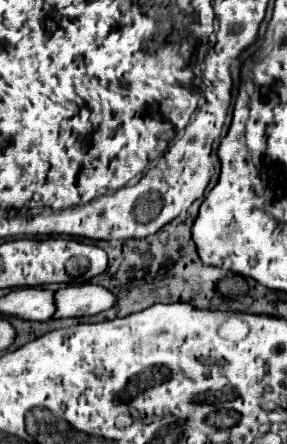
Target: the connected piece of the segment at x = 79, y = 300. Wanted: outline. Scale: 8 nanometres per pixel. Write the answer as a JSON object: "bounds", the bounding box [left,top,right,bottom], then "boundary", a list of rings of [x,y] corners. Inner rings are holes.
{"bounds":[53,284,115,318],"boundary":[[[97,284],[67,286],[55,292],[57,312],[53,318],[71,318],[71,316],[93,316],[115,306],[115,294]]]}

